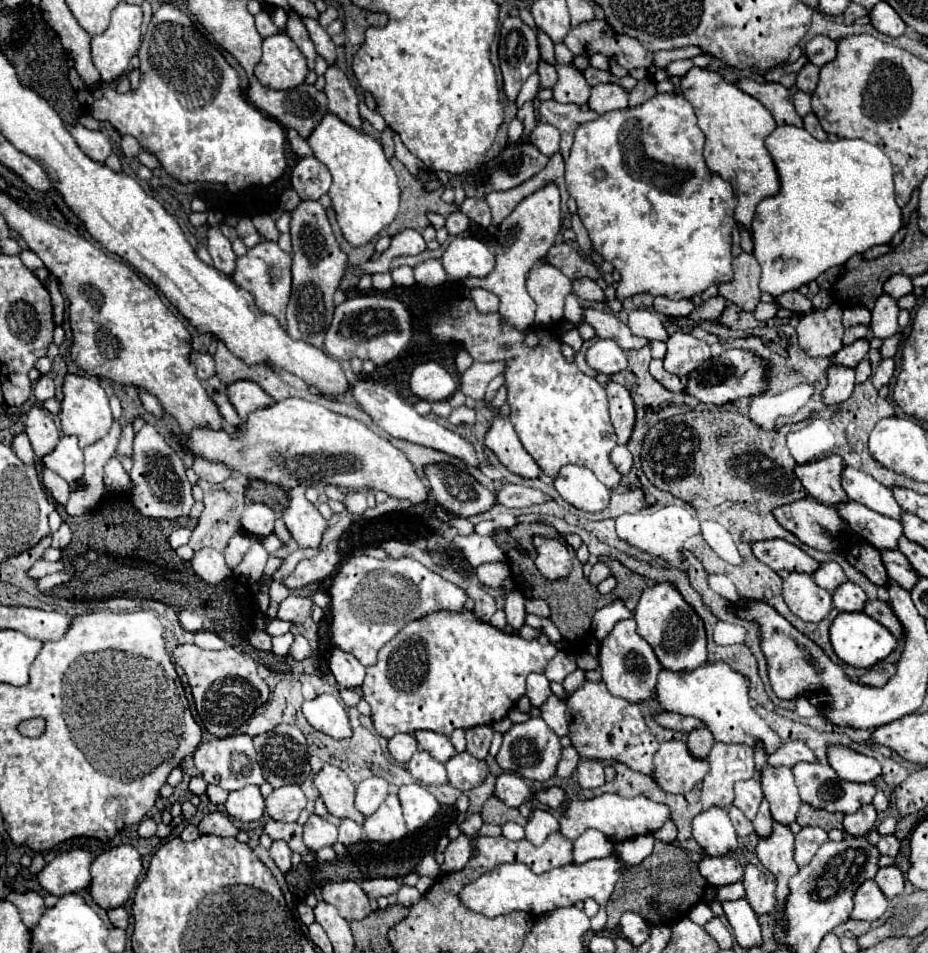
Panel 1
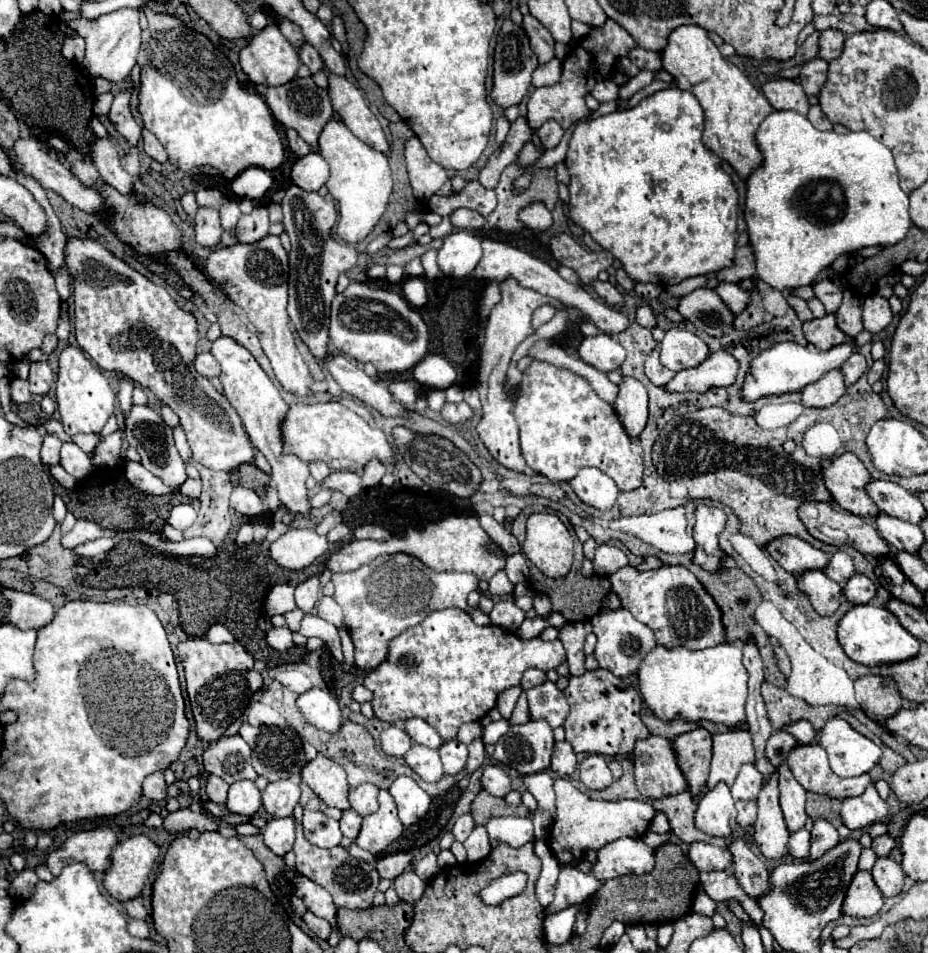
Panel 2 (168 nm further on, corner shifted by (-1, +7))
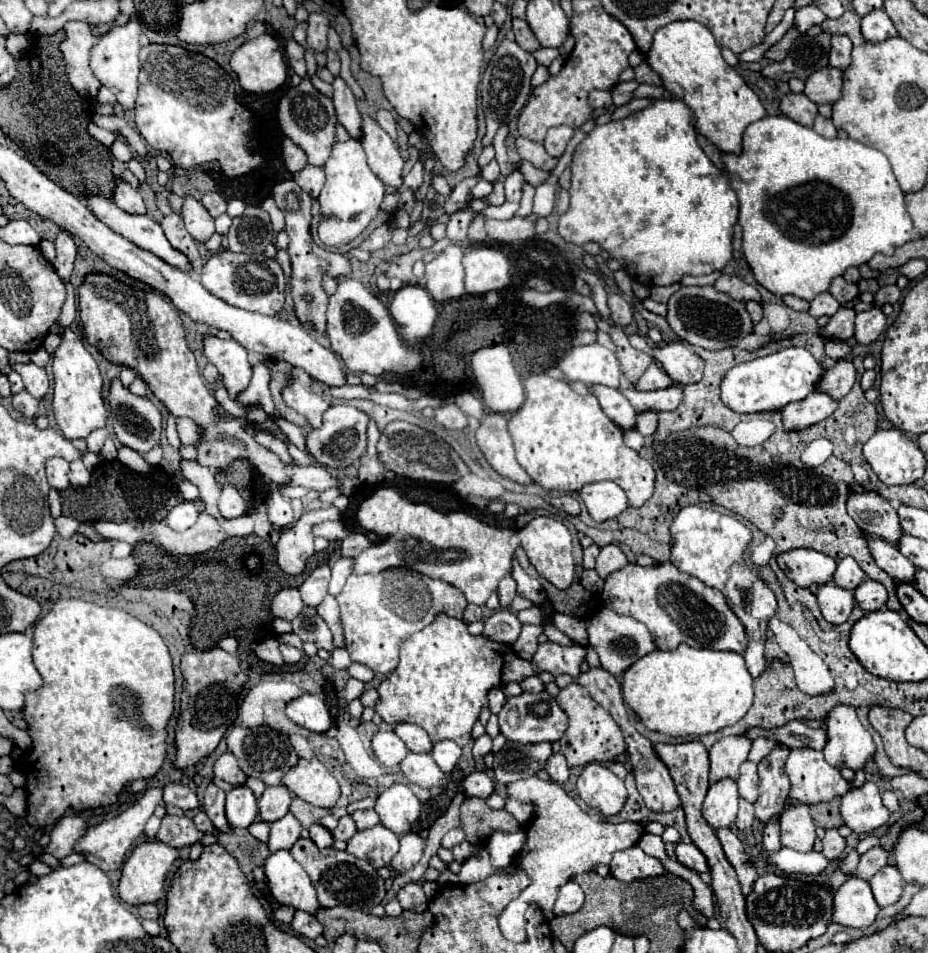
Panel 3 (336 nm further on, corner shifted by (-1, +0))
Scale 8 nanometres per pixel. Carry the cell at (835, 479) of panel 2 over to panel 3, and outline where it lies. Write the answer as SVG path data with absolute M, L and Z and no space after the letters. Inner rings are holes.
M874 491L852 493L846 509L848 509L848 515L858 523L858 527L866 535L884 539L886 543L892 543L894 547L898 547L898 541L900 541L900 535L904 535L904 529L900 527L898 513L890 501L886 501Z

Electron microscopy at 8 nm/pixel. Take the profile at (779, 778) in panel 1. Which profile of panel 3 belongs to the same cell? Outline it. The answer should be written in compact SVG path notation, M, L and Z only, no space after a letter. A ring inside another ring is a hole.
M788 805L780 817L782 827L782 845L796 851L812 851L816 841L816 831L808 805Z

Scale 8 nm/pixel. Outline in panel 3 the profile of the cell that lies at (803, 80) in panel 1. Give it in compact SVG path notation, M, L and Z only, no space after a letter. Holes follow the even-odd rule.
M824 67L812 73L804 87L804 95L818 105L838 101L840 91L842 91L842 71L836 67Z

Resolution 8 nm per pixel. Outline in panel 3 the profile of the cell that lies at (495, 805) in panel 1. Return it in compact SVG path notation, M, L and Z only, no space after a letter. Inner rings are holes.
M470 797L460 807L460 821L466 833L466 839L472 845L484 843L494 831L514 833L520 831L520 823L504 809L490 809L484 799Z

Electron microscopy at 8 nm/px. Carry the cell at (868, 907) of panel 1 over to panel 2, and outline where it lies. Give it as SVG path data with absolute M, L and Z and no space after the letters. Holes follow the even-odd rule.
M858 872L848 886L848 894L842 910L844 914L854 918L872 918L880 912L882 904L884 904L884 896L878 890L872 874Z

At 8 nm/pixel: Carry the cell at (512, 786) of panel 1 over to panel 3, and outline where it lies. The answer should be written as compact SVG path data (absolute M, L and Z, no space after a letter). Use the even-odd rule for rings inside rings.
M474 771L470 773L464 781L464 795L466 797L480 797L480 799L486 799L492 791L494 791L494 781L486 775L486 773L480 773L480 771Z

